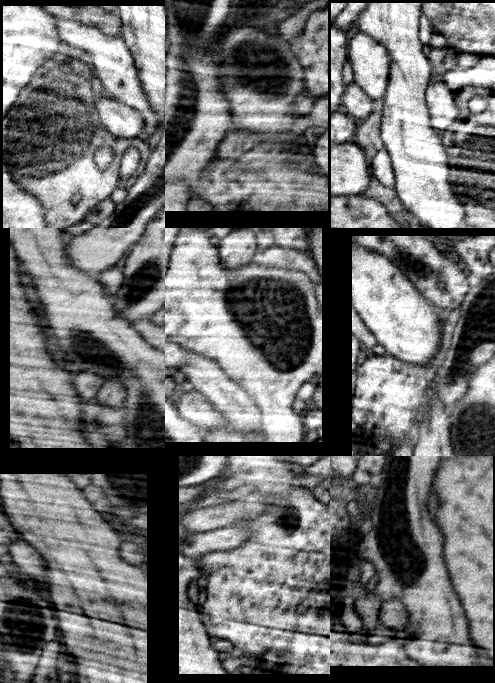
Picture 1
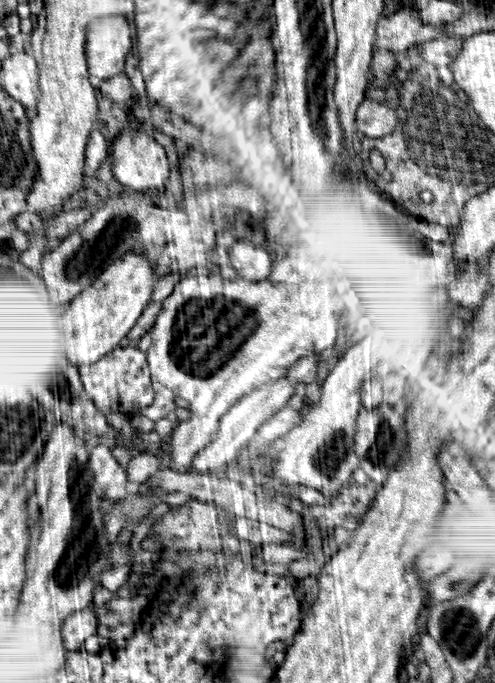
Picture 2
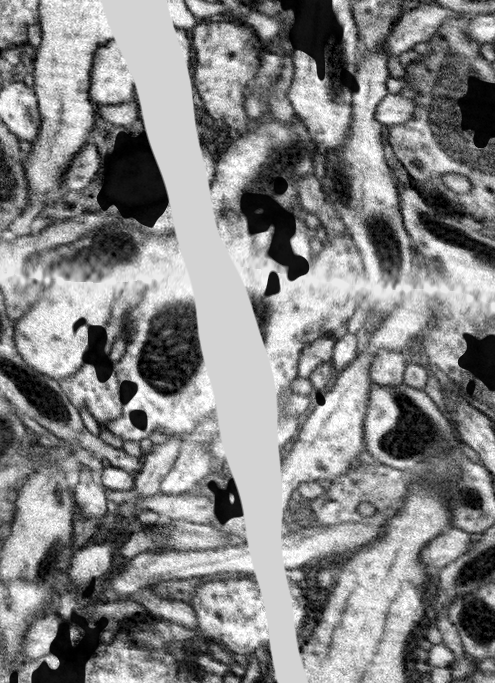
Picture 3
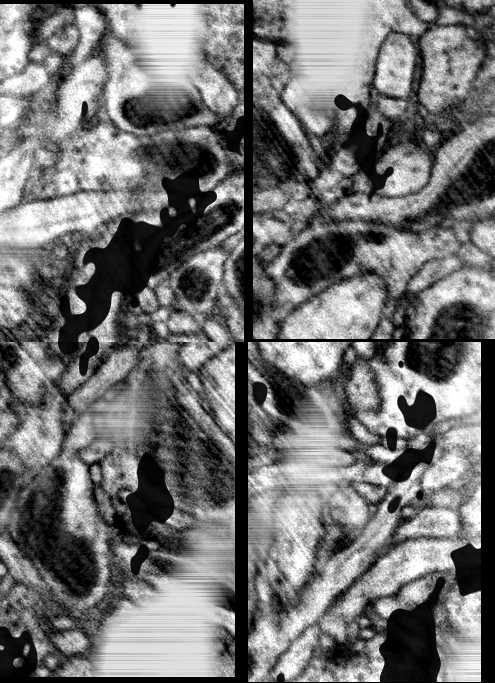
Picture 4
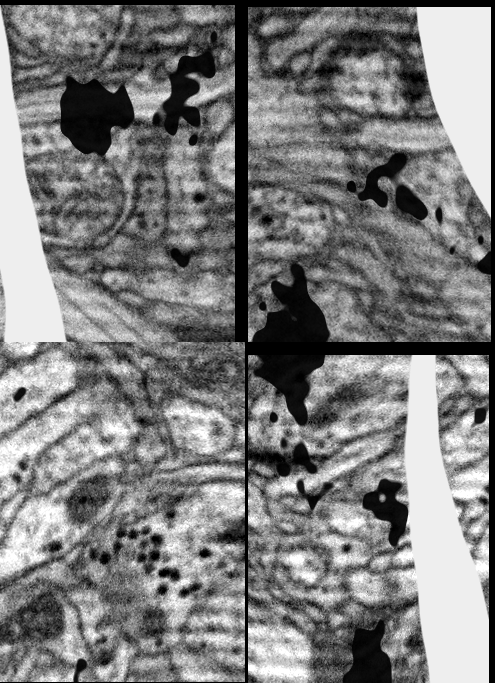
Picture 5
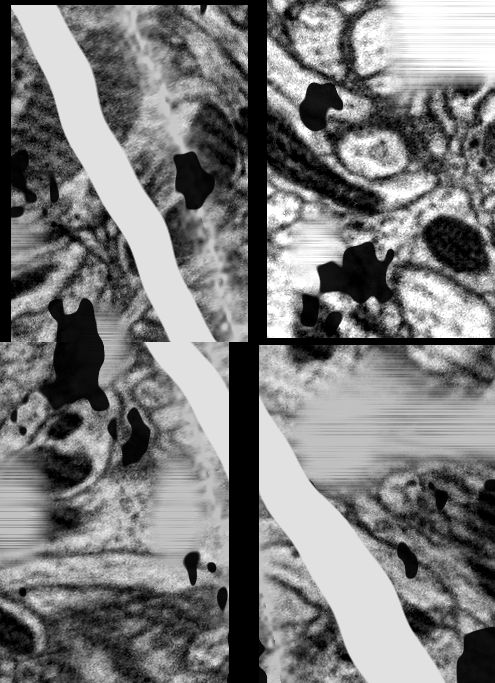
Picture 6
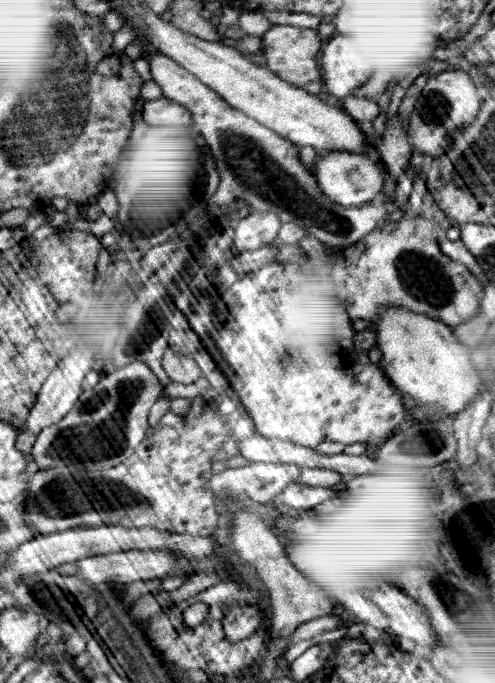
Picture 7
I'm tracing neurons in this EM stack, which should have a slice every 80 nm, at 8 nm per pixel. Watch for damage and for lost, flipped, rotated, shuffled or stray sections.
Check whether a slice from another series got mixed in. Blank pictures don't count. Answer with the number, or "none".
5

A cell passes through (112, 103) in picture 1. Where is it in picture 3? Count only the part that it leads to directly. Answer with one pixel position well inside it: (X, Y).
(395, 109)

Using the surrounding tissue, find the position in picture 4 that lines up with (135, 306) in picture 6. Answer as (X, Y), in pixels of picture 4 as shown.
(82, 615)

